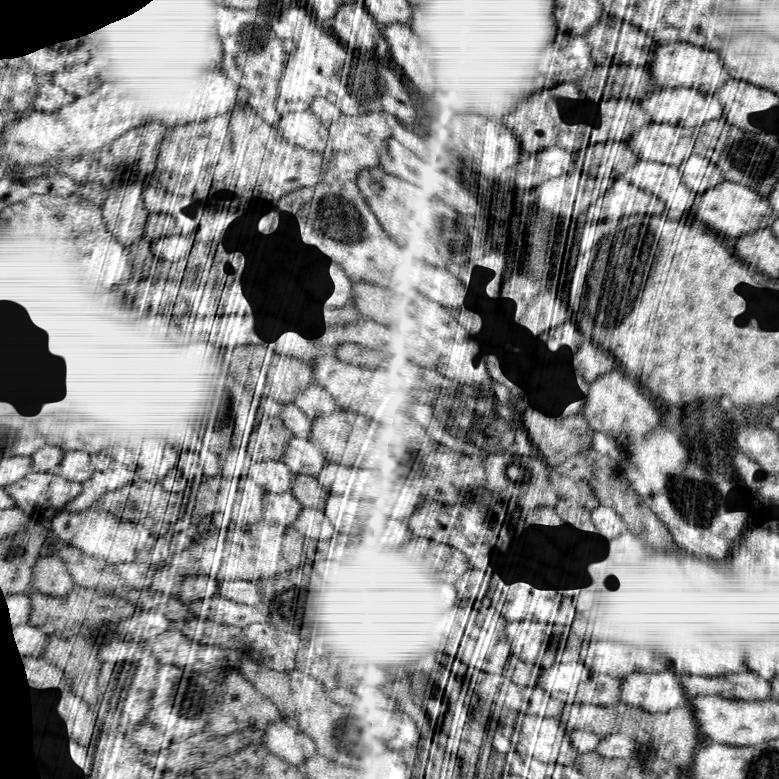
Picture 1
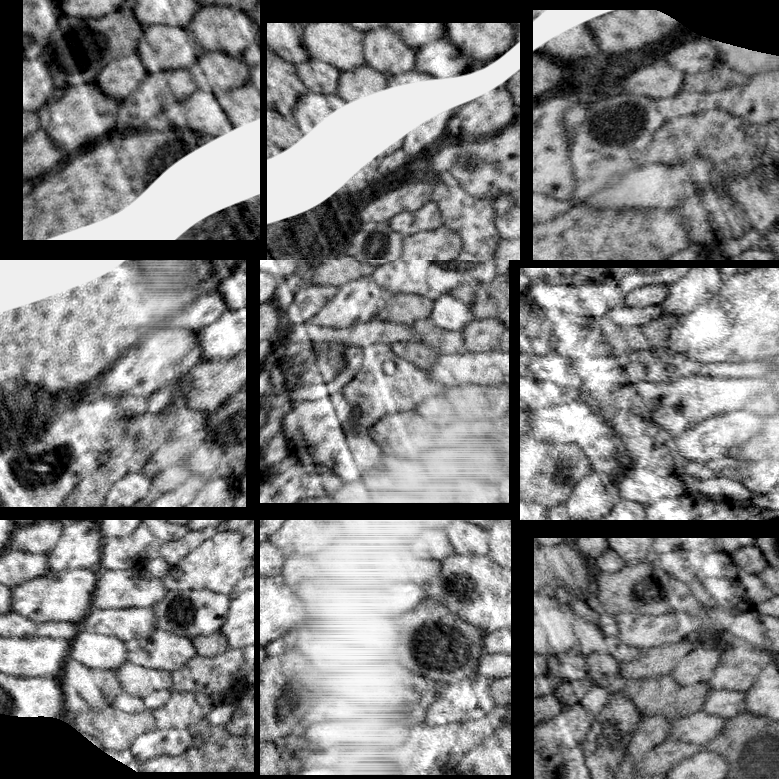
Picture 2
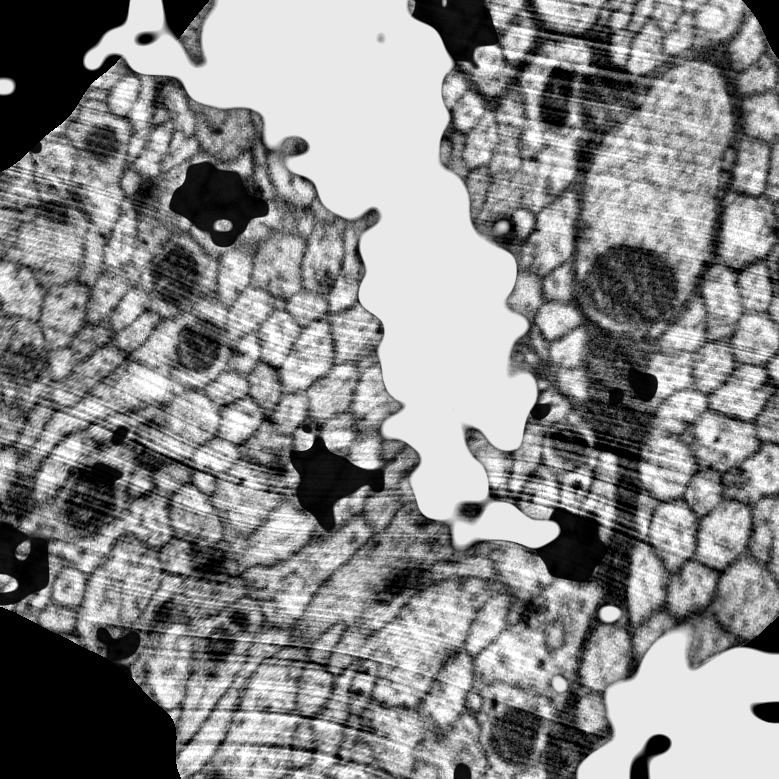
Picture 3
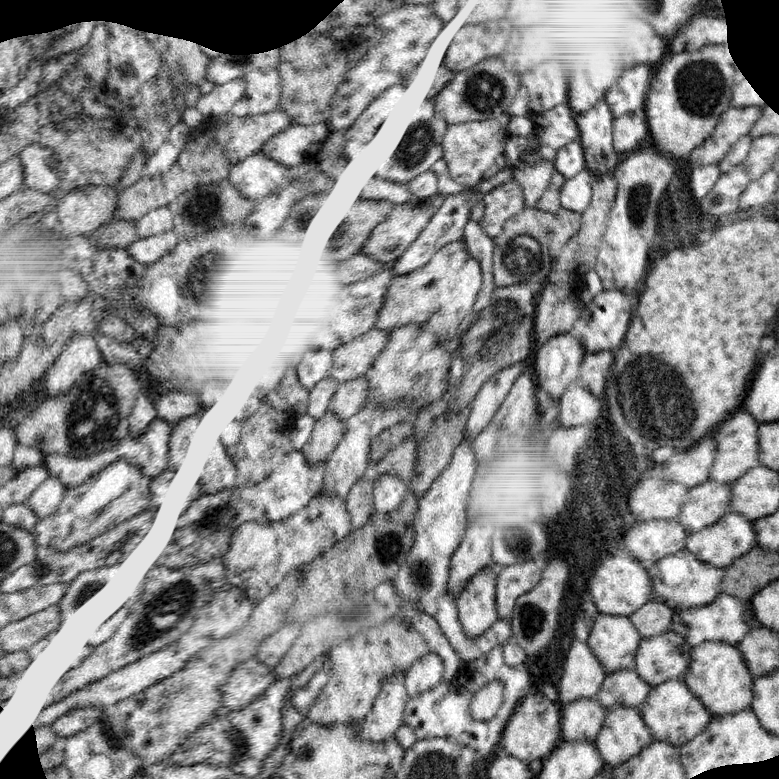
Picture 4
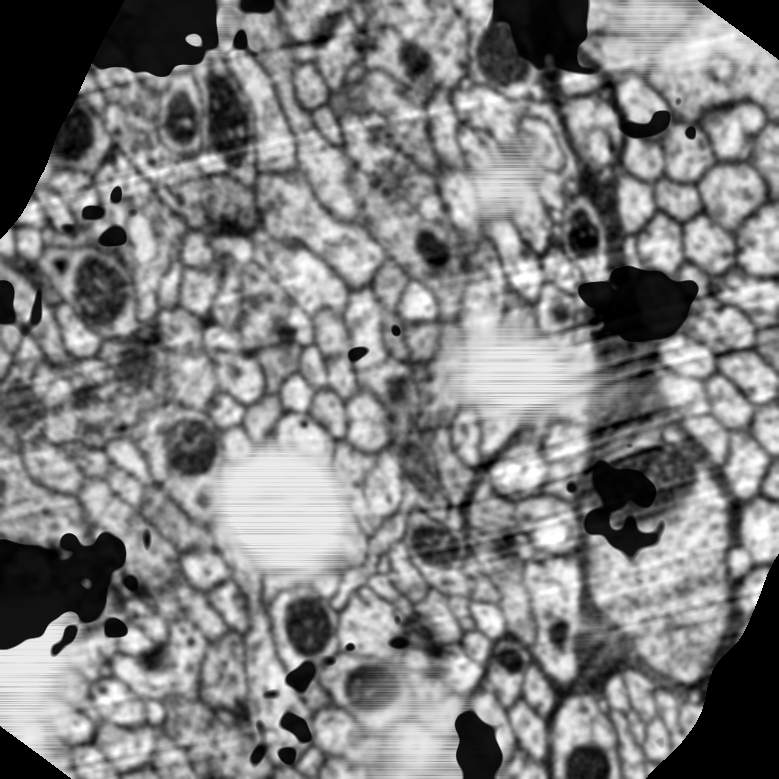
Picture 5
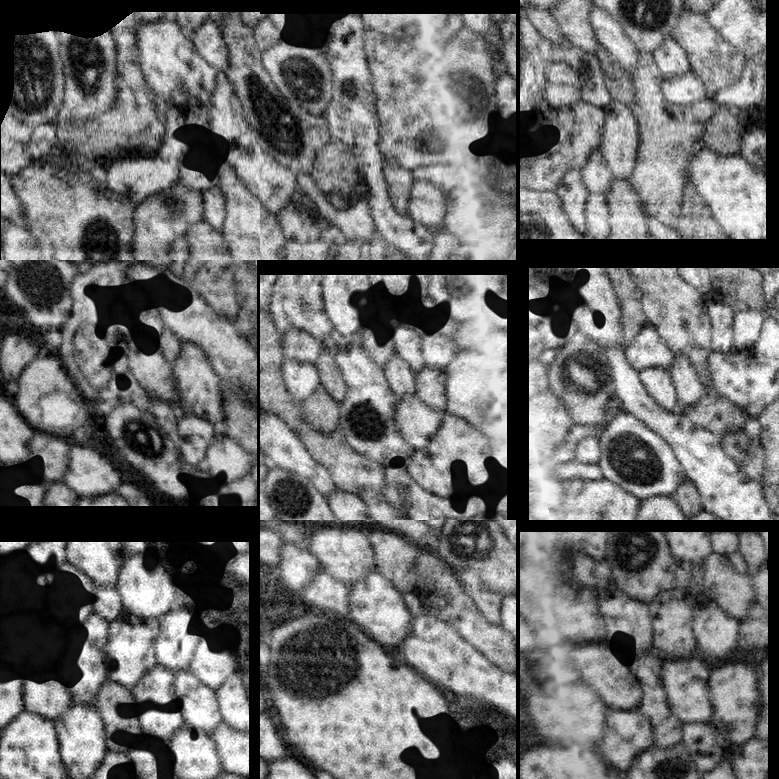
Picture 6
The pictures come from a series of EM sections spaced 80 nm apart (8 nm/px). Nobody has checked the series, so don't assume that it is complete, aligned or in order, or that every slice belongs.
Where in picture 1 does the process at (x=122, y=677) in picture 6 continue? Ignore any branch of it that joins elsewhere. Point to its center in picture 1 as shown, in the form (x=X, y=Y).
(x=535, y=122)

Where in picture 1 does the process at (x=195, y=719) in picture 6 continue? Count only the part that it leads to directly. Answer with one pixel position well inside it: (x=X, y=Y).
(x=608, y=159)

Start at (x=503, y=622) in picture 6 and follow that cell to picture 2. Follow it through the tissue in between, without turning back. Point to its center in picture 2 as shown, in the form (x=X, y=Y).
(x=131, y=489)

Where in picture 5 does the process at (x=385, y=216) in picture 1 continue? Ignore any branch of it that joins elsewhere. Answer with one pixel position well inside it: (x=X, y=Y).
(x=532, y=221)

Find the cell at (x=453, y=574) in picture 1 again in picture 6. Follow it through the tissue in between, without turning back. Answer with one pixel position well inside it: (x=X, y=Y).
(x=542, y=414)

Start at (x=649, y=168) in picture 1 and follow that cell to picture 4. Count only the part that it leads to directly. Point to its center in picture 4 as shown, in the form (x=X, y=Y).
(x=737, y=443)

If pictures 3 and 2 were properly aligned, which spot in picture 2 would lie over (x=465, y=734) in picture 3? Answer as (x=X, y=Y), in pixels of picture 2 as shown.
(x=650, y=160)

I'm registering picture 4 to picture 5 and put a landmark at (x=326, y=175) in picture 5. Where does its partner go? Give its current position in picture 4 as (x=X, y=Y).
(x=290, y=593)

